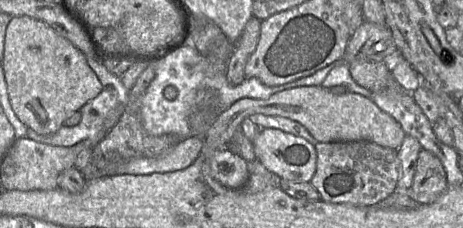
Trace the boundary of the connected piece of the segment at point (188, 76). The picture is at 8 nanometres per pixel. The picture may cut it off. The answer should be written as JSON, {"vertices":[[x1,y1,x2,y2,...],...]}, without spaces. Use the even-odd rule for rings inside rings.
{"vertices":[[185,45,182,48,174,51,173,53,169,54,168,56,166,56,162,60,154,63,154,68,155,68,155,73,156,73,155,77,151,81,149,86,147,87,147,89,146,89,146,91,145,91,143,97,142,97,141,113,142,113,143,126,144,126,145,130,151,135,160,136,160,135,167,134,169,136,176,137,179,141,184,140,184,139,186,139,187,137,190,137,190,136,197,136,197,135,192,135,191,117,196,111,198,111,200,108,202,108,207,103,211,103,213,111,216,112,216,111,219,111,219,109,226,109,226,108,230,107,235,102,237,102,237,101,239,101,240,99,243,99,243,98,267,99,271,95,273,95,274,93,277,93,277,92,280,92,280,91,283,91,283,90,286,90,286,89,295,88,295,87,299,87,299,86,319,86,319,85,322,84,323,80,325,79,327,74,330,72,330,70,328,70,329,69,329,65,328,65,328,66,318,70,316,73,314,73,312,75,309,75,308,77,303,77,303,78,297,79,295,81,285,83,283,85,268,86,268,85,264,84,263,82,261,82,256,77,244,78,244,80,240,84,232,85,228,82,226,74,225,74,226,68,227,68,227,62,224,61,224,60,208,60,204,55,200,54,193,45],[168,86,173,86,176,89,177,94,176,94,176,97,174,99,167,99,164,95,164,90]]}

